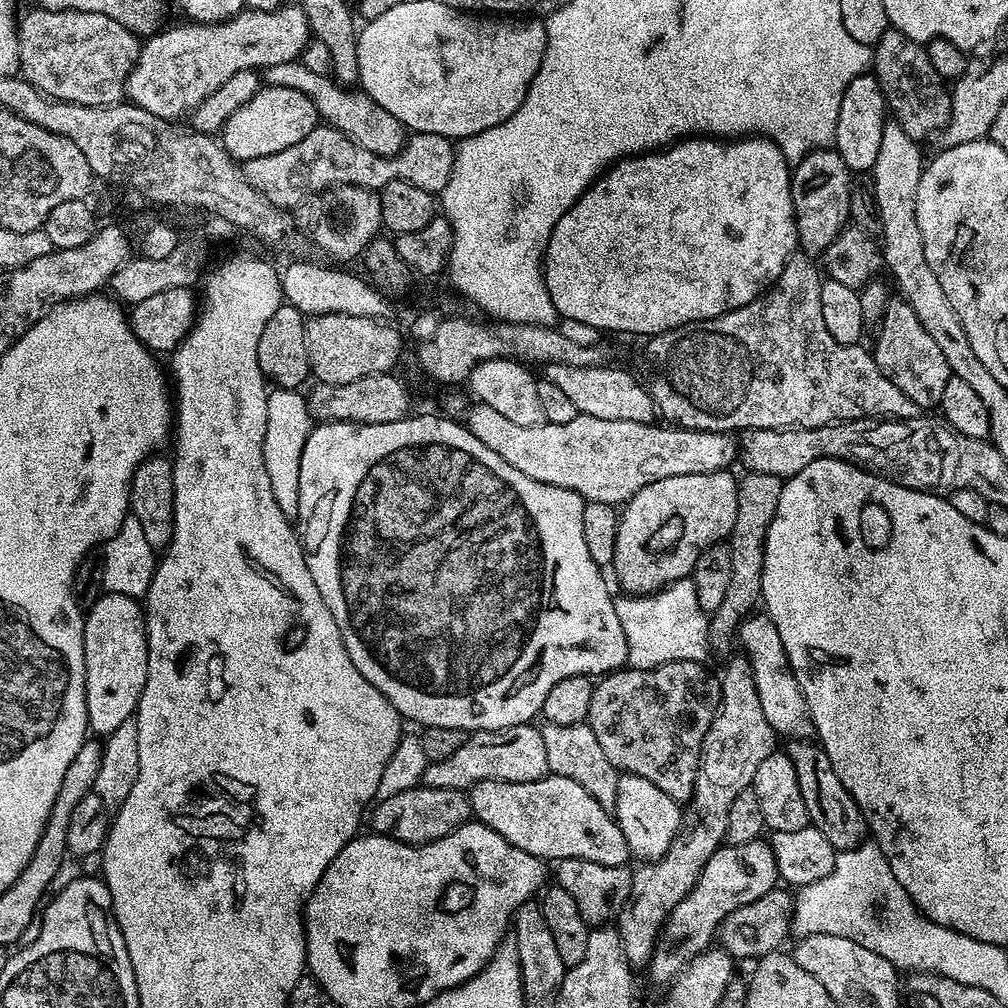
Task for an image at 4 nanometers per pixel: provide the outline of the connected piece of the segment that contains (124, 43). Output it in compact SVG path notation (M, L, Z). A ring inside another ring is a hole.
M33 7L33 12L28 12L19 17L16 37L18 38L18 50L20 51L20 72L33 85L31 86L37 92L43 92L45 96L51 96L54 100L65 100L74 102L82 106L106 106L107 104L118 104L125 99L126 81L128 71L136 64L136 59L140 53L141 41L135 32L131 32L126 26L114 22L114 18L106 18L106 14L90 14L89 12L55 12L45 8Z

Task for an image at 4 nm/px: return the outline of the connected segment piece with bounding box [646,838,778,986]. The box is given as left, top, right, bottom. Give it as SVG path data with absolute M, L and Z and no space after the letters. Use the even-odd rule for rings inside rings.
M761 838L754 842L742 842L741 844L728 844L718 849L702 866L702 874L698 874L698 882L684 898L674 906L674 910L669 914L667 922L660 930L660 937L656 939L656 945L652 951L652 958L646 965L648 976L656 984L667 985L674 980L684 970L684 965L689 964L698 954L707 952L710 945L717 939L720 923L726 919L738 906L746 906L750 902L755 902L762 898L771 888L777 887L778 873L771 843L767 839Z

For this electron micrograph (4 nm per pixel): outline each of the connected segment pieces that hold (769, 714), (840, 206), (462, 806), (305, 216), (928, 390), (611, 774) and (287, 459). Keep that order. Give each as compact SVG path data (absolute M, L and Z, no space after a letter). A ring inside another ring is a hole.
M749 614L740 621L738 644L744 647L741 648L742 654L748 660L750 670L754 674L754 690L758 690L758 703L766 713L766 722L770 722L777 737L812 740L816 734L816 727L810 718L810 710L802 694L802 686L798 686L798 678L794 678L792 667L786 658L782 638L778 638L778 630L768 615L756 615Z
M831 147L819 148L817 152L809 152L802 159L795 161L792 173L792 205L796 215L796 239L799 247L803 249L809 257L819 257L830 246L843 228L849 223L848 203L852 196L848 193L848 177L850 171L846 162L842 160L838 152Z
M417 786L379 801L371 809L371 831L377 836L389 836L403 844L429 844L473 819L468 792L458 788L426 788Z
M338 184L334 188L325 188L322 192L317 192L299 209L298 224L301 229L325 252L328 256L333 256L333 261L352 260L363 253L364 247L376 239L381 231L380 222L380 198L371 188L359 188L353 184Z
M902 298L889 299L878 331L876 348L871 349L878 370L882 370L882 374L886 374L886 378L890 378L890 382L894 382L894 386L898 386L898 390L910 398L910 402L922 410L935 409L947 380L953 374L941 348L934 343L934 338L930 338L930 334L926 334L922 322L918 322L918 314L914 314L914 310Z
M587 722L574 726L558 726L557 724L545 723L540 728L542 742L546 745L546 762L551 775L562 778L574 778L586 794L590 794L609 810L616 807L616 794L621 773L606 758L602 746L598 746L598 738L594 738L594 730L590 730Z
M273 387L268 393L268 409L266 410L266 438L264 439L264 465L266 474L270 474L270 490L274 490L274 498L278 498L278 506L289 518L296 516L298 510L298 470L302 450L306 446L306 438L314 427L312 415L308 412L308 403L303 391L295 388Z

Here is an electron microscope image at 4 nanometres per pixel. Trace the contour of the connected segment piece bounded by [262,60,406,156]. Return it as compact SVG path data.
M300 60L282 62L278 66L270 66L263 69L262 76L265 76L267 83L274 88L289 88L295 92L306 94L310 102L314 102L317 117L327 122L331 127L345 132L358 146L364 150L370 150L370 154L379 156L393 156L402 150L406 139L406 129L394 114L382 110L374 98L370 98L363 90L351 92L343 88L338 81L332 80L331 75L322 75L308 70Z

